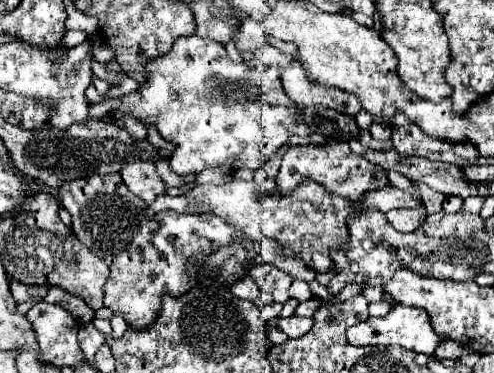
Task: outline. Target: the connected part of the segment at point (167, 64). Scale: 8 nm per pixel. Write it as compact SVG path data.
M195 34L179 38L175 40L167 56L151 60L145 66L147 80L139 86L137 92L121 98L115 116L133 116L145 126L155 124L159 134L175 144L175 152L171 156L169 166L179 176L187 176L189 172L201 172L205 168L217 166L227 166L231 170L237 168L259 170L261 164L269 160L289 140L289 136L311 134L279 80L281 66L287 66L291 62L293 62L291 56L281 54L277 48L267 44L259 48L249 62L233 62L229 60L223 44L199 38Z

